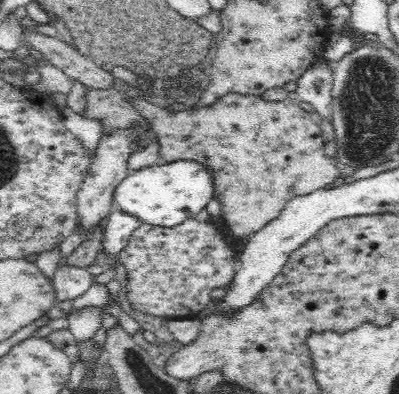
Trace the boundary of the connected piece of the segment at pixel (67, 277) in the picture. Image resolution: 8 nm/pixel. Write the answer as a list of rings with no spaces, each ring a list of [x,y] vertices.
[[[67,264],[55,269],[55,273],[50,279],[53,284],[53,300],[55,302],[75,299],[75,297],[83,295],[94,283],[93,275],[86,269]]]

